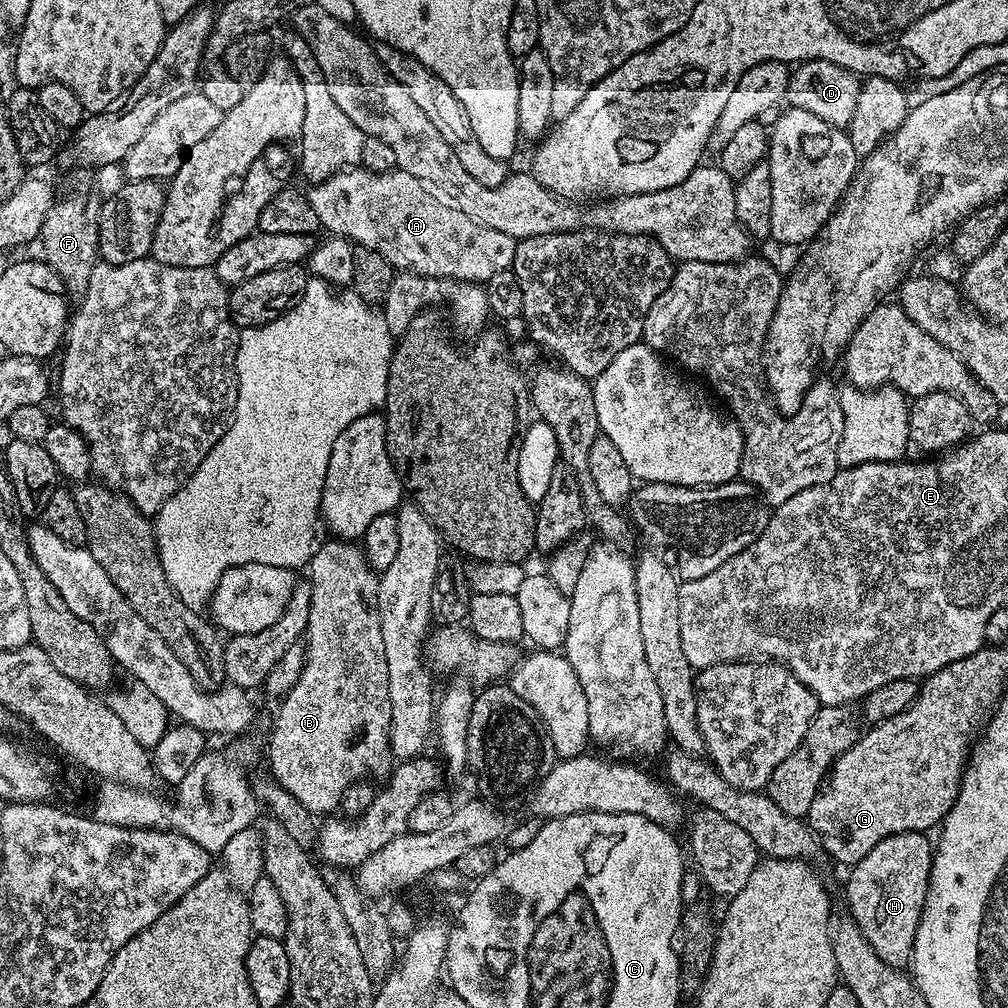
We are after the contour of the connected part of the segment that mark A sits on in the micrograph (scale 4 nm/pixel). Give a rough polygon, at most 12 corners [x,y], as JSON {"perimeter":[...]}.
{"perimeter":[[363,166],[306,195],[325,233],[396,270],[483,282],[518,241],[414,174]]}

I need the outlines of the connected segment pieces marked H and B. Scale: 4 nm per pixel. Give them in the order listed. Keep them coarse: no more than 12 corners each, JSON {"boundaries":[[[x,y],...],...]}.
{"boundaries":[[[922,832],[882,838],[848,876],[850,919],[911,961],[932,873]],[[322,542],[271,779],[313,814],[394,764],[379,577]]]}

